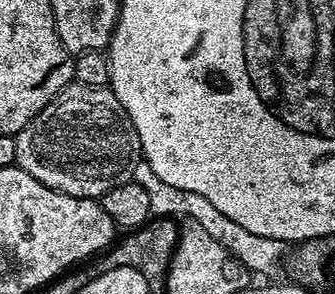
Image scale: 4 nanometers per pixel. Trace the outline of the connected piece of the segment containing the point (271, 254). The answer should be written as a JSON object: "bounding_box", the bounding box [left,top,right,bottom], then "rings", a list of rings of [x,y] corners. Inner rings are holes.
{"bounding_box":[134,161,285,275],"rings":[[[140,161],[136,166],[134,180],[146,188],[146,196],[150,196],[150,208],[153,215],[167,216],[173,220],[183,220],[189,218],[206,228],[226,252],[230,252],[246,269],[253,275],[268,274],[284,258],[285,243],[274,240],[270,236],[258,236],[255,232],[249,232],[247,228],[242,228],[242,224],[230,220],[230,216],[225,216],[206,200],[206,196],[198,196],[198,192],[186,192],[182,188],[174,188],[174,184],[166,184],[166,180],[158,180],[158,175],[154,173],[154,168],[146,161]]]}

